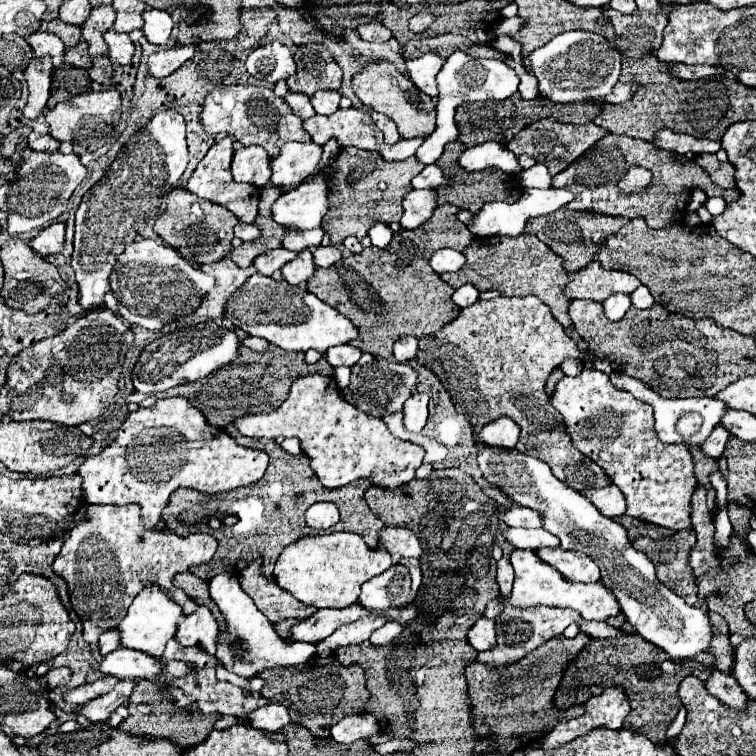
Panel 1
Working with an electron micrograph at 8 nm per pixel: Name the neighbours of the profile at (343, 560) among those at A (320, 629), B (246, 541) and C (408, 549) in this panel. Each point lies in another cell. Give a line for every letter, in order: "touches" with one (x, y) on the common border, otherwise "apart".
A: touches (337, 608)
B: touches (289, 544)
C: touches (388, 552)

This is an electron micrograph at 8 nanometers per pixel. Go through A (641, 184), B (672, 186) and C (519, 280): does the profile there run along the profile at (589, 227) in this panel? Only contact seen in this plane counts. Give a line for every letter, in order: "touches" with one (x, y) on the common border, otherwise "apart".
A: apart
B: touches (597, 212)
C: touches (548, 248)

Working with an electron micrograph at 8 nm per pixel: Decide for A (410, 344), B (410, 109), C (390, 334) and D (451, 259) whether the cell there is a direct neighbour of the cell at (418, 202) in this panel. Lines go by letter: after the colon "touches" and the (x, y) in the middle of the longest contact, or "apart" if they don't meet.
A: apart
B: apart
C: touches (423, 222)
D: apart

